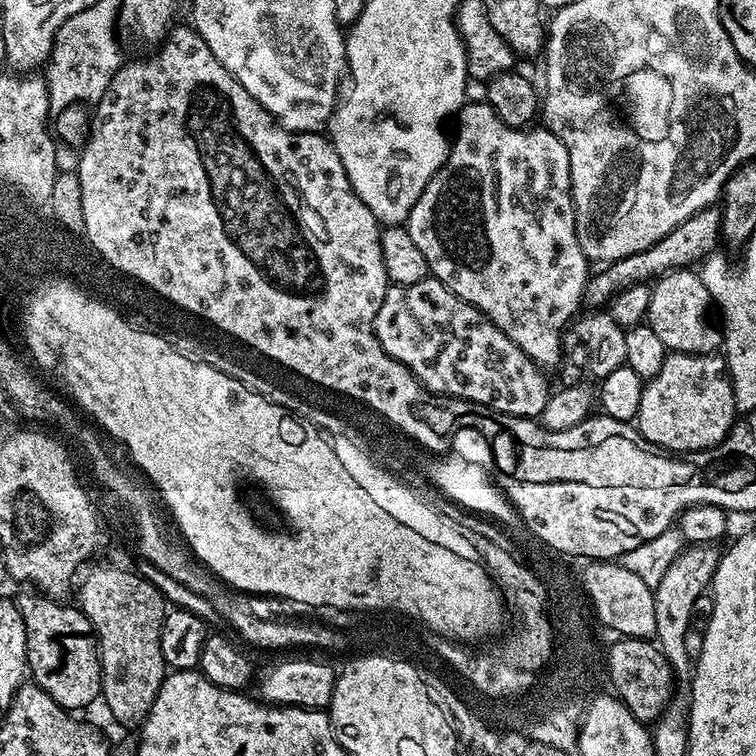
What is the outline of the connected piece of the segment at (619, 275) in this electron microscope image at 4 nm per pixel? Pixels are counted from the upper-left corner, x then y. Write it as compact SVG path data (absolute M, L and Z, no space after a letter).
M709 206L696 212L689 220L674 226L670 234L666 234L654 246L650 246L645 252L630 254L621 260L611 261L600 273L589 275L588 284L584 288L583 303L588 304L589 309L600 310L611 301L622 289L628 288L632 284L643 284L655 281L664 276L667 272L672 272L675 268L686 268L696 266L703 261L704 257L712 255L717 251L716 239L721 239L720 230L720 208Z

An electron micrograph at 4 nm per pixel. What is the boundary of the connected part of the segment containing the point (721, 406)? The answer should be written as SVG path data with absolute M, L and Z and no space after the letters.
M669 352L662 370L652 380L647 381L642 390L642 406L638 406L634 424L651 444L657 444L665 452L683 454L685 452L707 452L718 446L728 436L729 430L738 419L738 409L732 380L728 376L728 365L720 354L695 356L681 352Z

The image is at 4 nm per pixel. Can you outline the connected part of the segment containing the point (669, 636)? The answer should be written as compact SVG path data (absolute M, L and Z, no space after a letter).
M692 546L680 553L678 559L669 564L662 582L654 589L654 620L656 622L655 643L660 653L666 657L673 673L687 673L690 658L686 654L686 634L693 627L692 611L700 600L700 595L709 591L712 575L720 561L721 549L716 546Z

